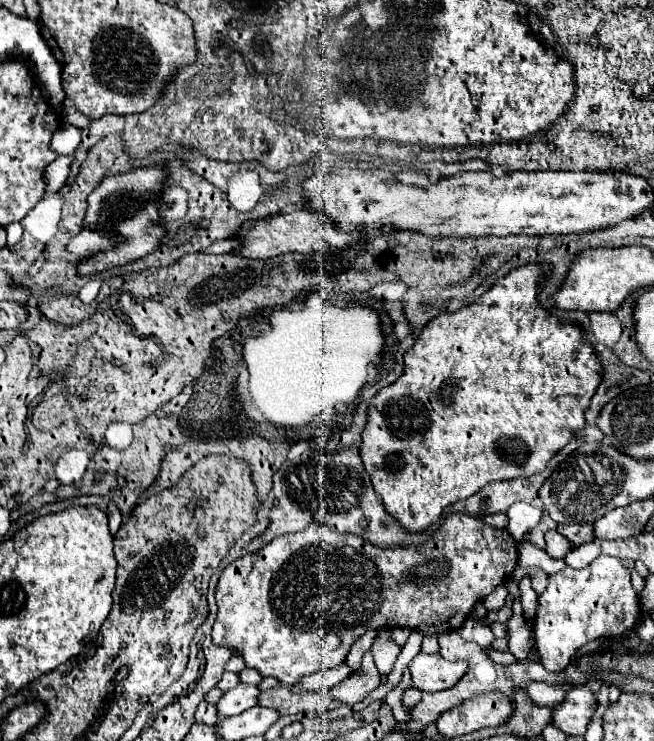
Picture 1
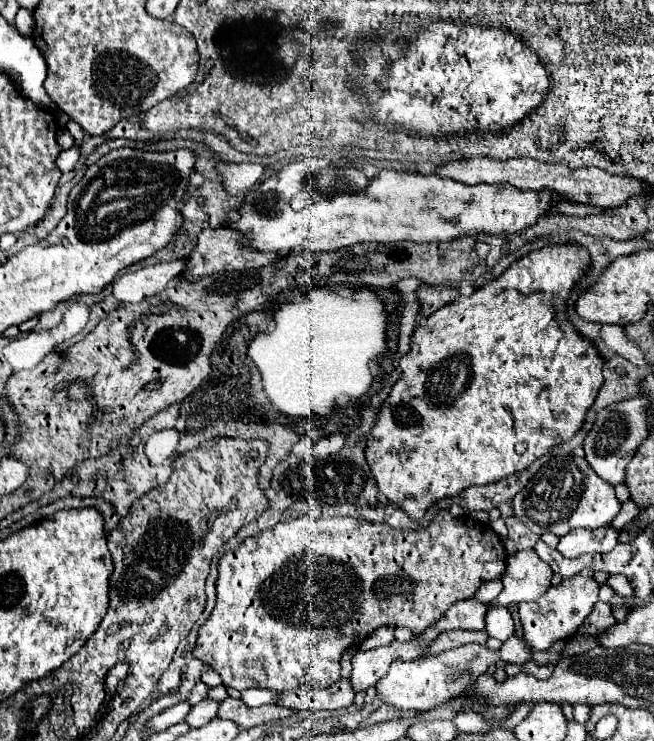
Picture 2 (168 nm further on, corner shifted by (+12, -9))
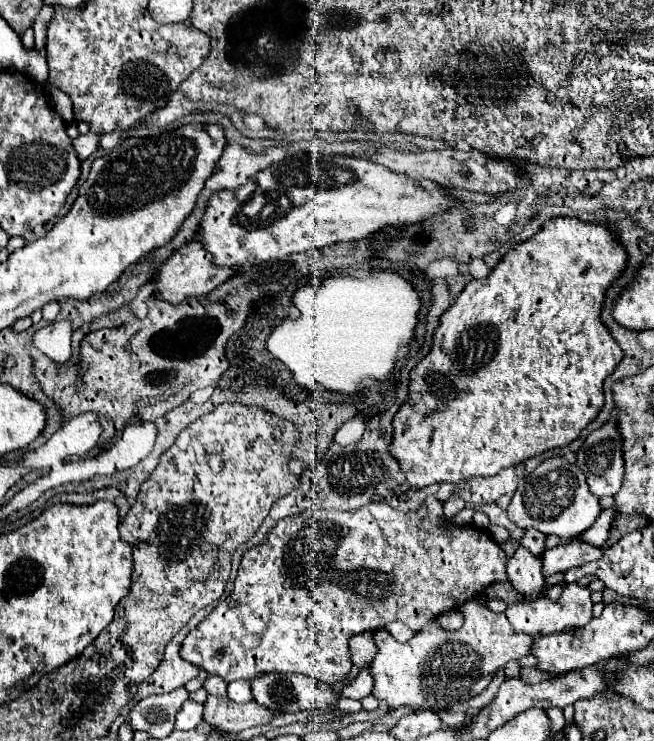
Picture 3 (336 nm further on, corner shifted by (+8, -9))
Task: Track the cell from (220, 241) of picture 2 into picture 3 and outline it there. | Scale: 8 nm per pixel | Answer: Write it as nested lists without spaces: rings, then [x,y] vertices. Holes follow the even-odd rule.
[[[190,242],[186,246],[182,246],[180,250],[176,250],[156,272],[154,278],[158,278],[158,286],[156,286],[156,294],[168,302],[182,302],[190,296],[204,296],[208,292],[212,292],[216,286],[220,286],[224,280],[228,280],[230,276],[234,276],[238,272],[238,268],[232,266],[216,266],[212,254],[200,244],[200,242]]]

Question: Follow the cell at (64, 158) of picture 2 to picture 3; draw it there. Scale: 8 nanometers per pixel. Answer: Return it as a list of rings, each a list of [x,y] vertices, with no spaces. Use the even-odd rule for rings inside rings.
[[[88,132],[88,134],[84,134],[84,136],[78,136],[78,138],[74,140],[74,148],[76,148],[78,160],[84,162],[90,154],[94,154],[94,152],[96,152],[96,144],[98,144],[98,136],[92,134],[92,132]]]

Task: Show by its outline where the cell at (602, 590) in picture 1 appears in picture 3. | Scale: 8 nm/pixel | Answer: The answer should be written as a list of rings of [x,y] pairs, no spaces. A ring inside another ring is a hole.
[[[566,584],[564,592],[558,600],[550,600],[546,596],[540,596],[540,598],[534,598],[534,600],[510,604],[508,610],[506,610],[506,618],[510,620],[510,624],[516,632],[524,632],[532,638],[556,634],[556,632],[562,632],[564,628],[570,628],[570,626],[578,628],[578,626],[584,626],[586,622],[592,620],[590,590],[586,586],[580,586],[580,584]]]

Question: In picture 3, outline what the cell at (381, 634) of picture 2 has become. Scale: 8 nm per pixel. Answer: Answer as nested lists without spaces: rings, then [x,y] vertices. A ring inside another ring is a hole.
[[[476,600],[464,604],[462,614],[464,626],[460,630],[448,632],[440,624],[426,624],[406,644],[396,642],[388,630],[378,630],[374,634],[378,654],[370,664],[374,676],[372,694],[376,700],[386,702],[392,708],[452,708],[454,704],[480,694],[506,662],[532,654],[534,640],[528,638],[528,634],[514,632],[504,614],[494,614],[476,606]]]

